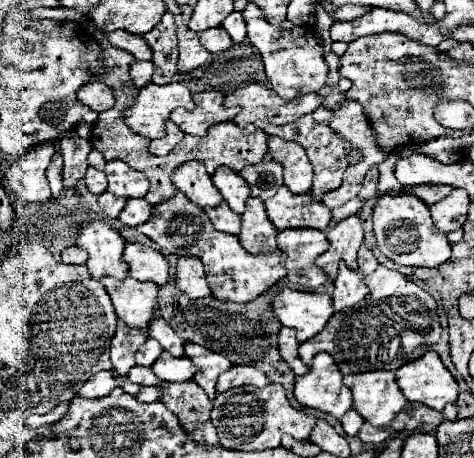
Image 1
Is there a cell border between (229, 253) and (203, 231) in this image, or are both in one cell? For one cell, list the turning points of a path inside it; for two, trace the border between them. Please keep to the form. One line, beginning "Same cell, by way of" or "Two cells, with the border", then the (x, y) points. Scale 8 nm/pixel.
Same cell, by way of (218, 236)

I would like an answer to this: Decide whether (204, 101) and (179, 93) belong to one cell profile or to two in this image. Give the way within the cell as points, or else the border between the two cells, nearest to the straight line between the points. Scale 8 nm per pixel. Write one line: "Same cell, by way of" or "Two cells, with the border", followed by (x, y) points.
Two cells, with the border (170, 119), (169, 116), (177, 108), (183, 107), (185, 110), (188, 111), (191, 111), (193, 110), (193, 108), (195, 108), (193, 94)

